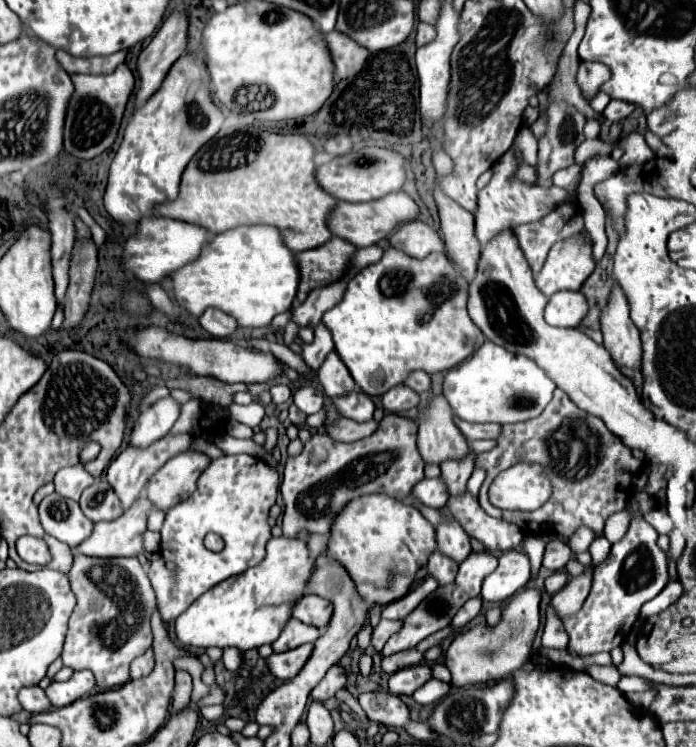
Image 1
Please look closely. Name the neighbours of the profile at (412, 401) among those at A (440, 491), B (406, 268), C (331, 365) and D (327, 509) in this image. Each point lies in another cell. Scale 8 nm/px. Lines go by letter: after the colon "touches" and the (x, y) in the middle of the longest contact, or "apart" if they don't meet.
A: apart
B: touches (392, 387)
C: apart
D: touches (394, 413)

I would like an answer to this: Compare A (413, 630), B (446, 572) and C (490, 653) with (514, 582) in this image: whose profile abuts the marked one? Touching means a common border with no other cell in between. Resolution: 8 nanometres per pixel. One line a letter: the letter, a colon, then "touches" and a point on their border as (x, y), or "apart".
A: touches (488, 574)
B: apart
C: touches (514, 594)

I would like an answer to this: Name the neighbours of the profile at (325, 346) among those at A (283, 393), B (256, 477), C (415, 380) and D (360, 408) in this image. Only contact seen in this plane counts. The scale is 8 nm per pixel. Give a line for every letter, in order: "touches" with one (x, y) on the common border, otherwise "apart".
A: apart
B: apart
C: apart
D: apart

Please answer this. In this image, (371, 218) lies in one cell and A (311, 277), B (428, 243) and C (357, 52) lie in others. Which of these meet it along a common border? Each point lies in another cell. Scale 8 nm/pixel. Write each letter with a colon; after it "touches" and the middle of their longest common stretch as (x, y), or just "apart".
A: touches (345, 240)
B: touches (398, 226)
C: apart

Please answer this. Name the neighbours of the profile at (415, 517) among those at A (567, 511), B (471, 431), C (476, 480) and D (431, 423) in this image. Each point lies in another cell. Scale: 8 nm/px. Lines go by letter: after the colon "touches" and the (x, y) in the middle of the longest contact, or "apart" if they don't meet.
A: apart
B: apart
C: apart
D: apart

